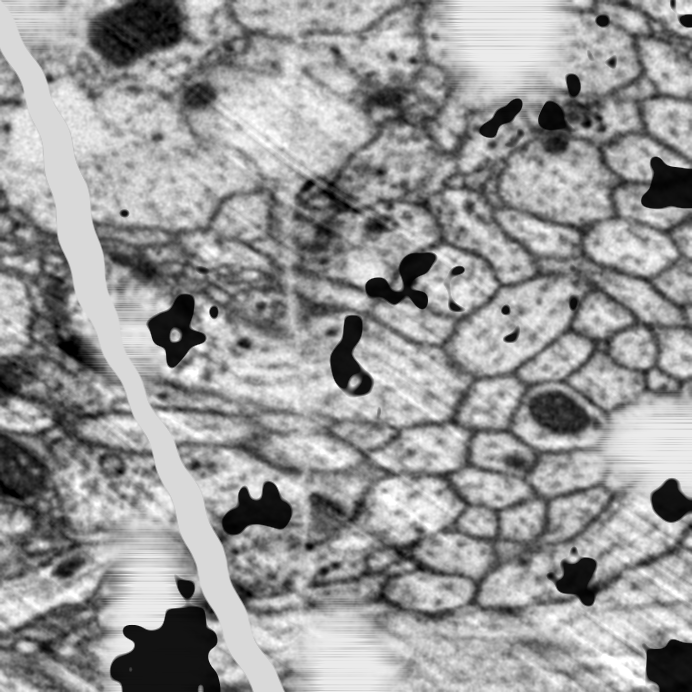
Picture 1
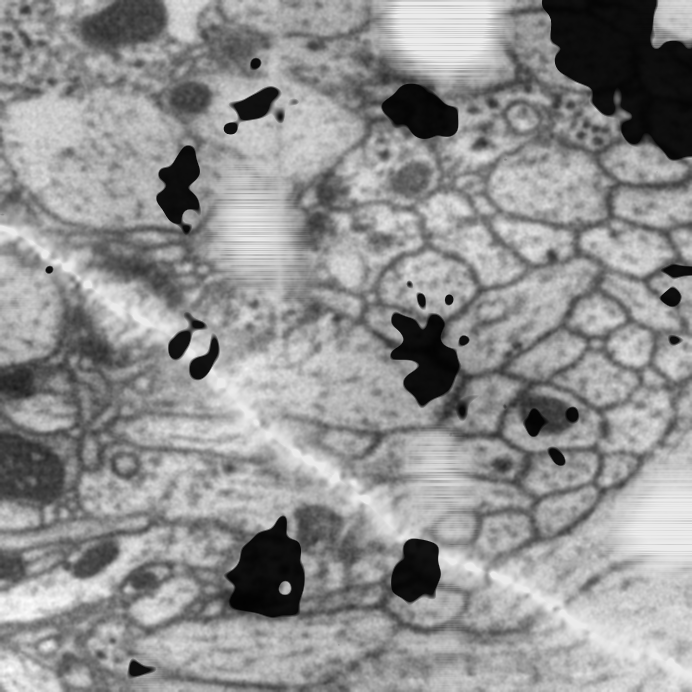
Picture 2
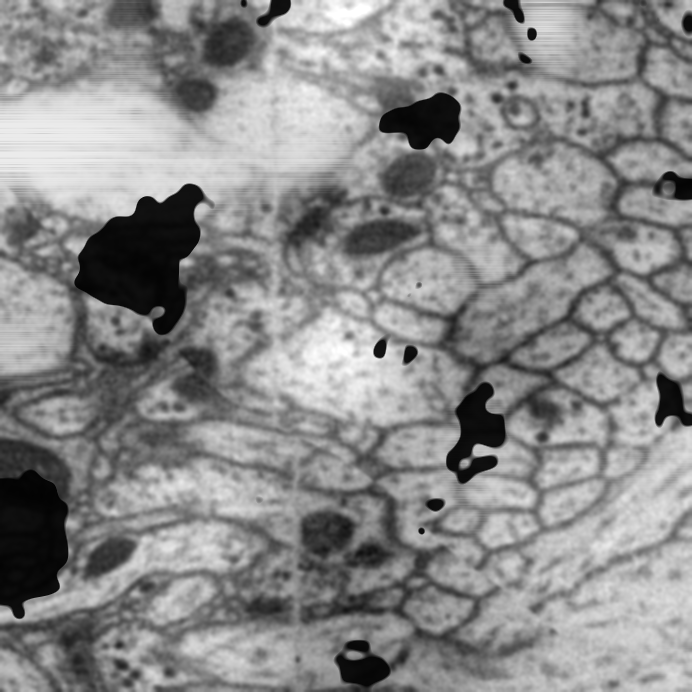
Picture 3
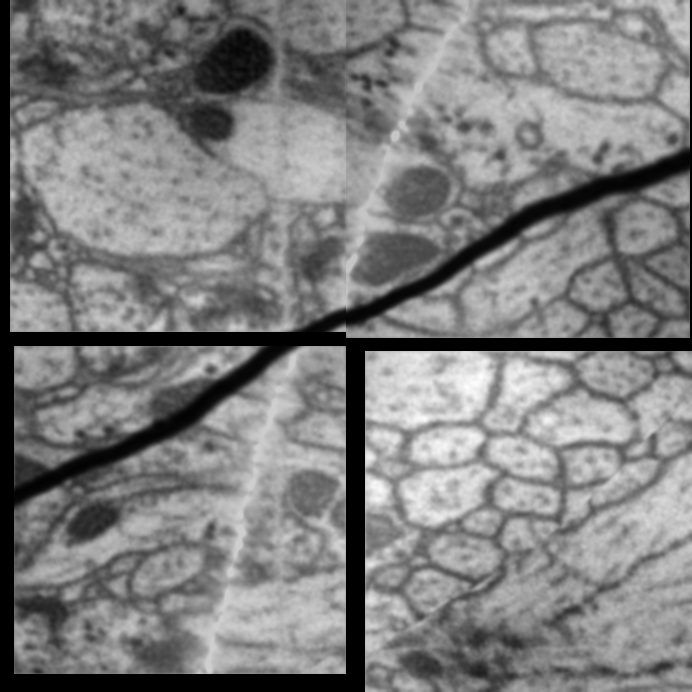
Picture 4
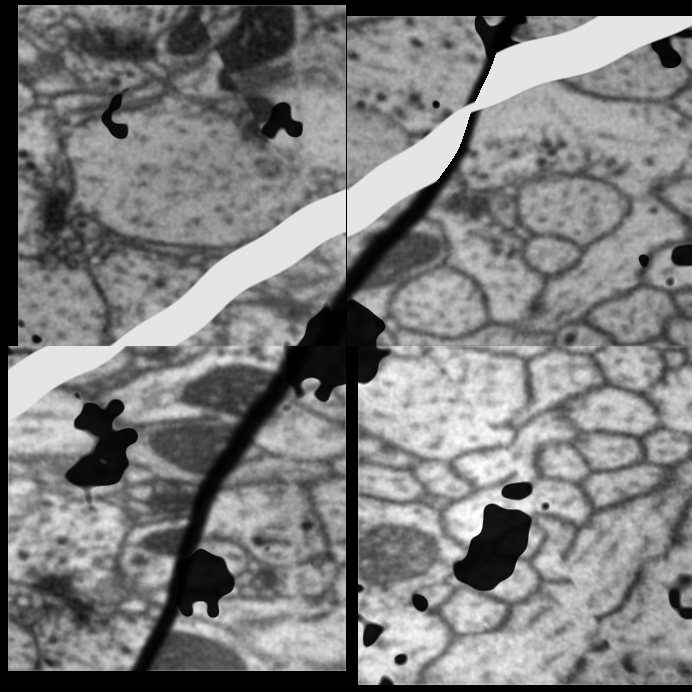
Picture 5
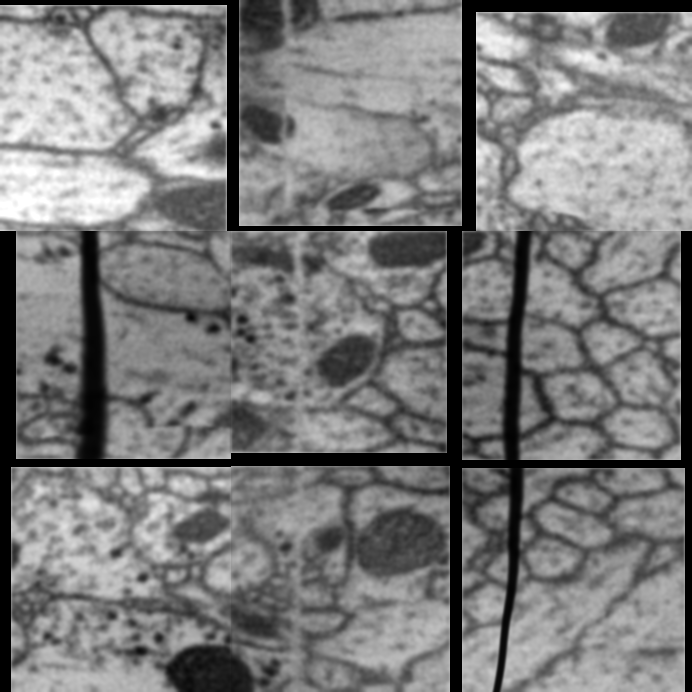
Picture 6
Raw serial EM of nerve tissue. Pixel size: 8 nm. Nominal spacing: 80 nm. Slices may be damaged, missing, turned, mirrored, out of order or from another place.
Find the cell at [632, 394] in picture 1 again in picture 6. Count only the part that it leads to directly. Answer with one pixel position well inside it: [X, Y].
[641, 379]

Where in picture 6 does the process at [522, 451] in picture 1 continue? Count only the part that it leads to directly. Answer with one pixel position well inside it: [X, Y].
[587, 495]

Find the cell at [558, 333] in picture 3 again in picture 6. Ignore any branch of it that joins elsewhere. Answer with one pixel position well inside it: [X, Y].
[606, 341]

